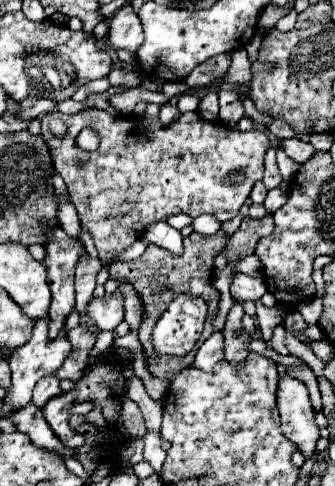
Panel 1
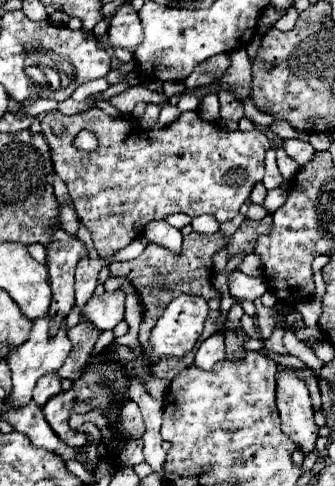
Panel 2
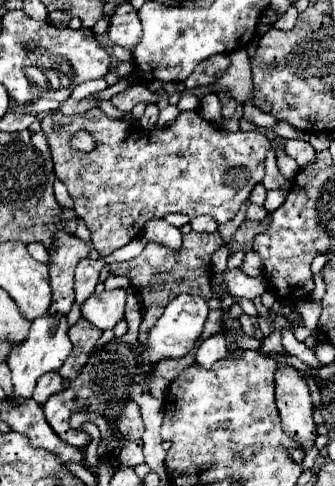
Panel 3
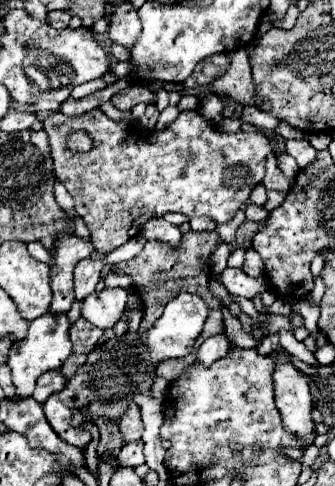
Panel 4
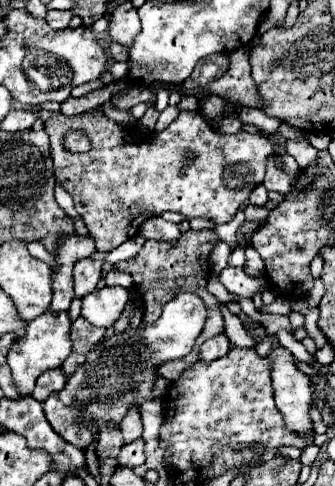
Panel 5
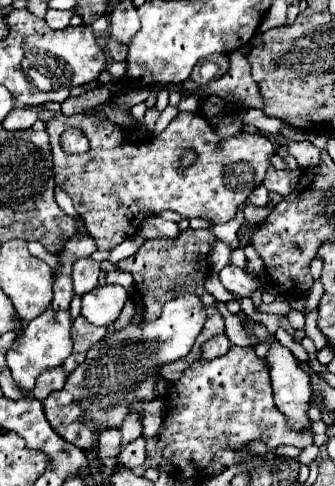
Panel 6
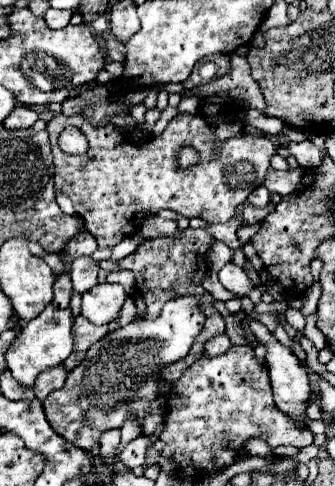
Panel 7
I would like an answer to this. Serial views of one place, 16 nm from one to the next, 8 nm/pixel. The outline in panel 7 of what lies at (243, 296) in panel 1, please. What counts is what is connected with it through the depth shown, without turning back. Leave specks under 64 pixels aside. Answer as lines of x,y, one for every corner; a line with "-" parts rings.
226,264
220,270
220,282
228,292
232,292
234,296
240,296
240,298
248,296
256,288
256,282
252,282
248,278
248,274
234,264

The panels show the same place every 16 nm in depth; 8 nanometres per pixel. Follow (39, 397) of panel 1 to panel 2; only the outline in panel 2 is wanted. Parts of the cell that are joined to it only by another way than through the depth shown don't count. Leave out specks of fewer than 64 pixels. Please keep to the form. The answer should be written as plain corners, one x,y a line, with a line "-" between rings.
48,374
48,376
42,376
34,388
34,402
38,406
44,406
52,396
60,394
62,388
60,388
60,378
56,378
54,374

